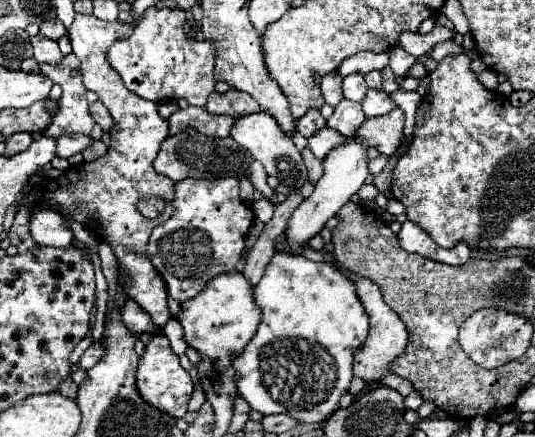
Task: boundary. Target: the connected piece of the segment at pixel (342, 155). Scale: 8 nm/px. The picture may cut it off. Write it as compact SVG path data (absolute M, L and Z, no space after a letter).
M354 135L354 137L344 137L344 143L340 143L338 147L334 147L326 155L326 159L322 161L324 163L324 175L316 183L314 193L300 203L300 207L292 213L292 219L288 221L286 239L290 243L290 247L288 247L290 253L300 253L302 251L300 247L304 243L308 243L310 237L314 237L316 233L320 233L320 229L324 227L324 223L330 217L334 217L350 201L350 197L364 185L366 177L370 175L366 151L368 151L368 147L364 143L360 143L358 135Z

